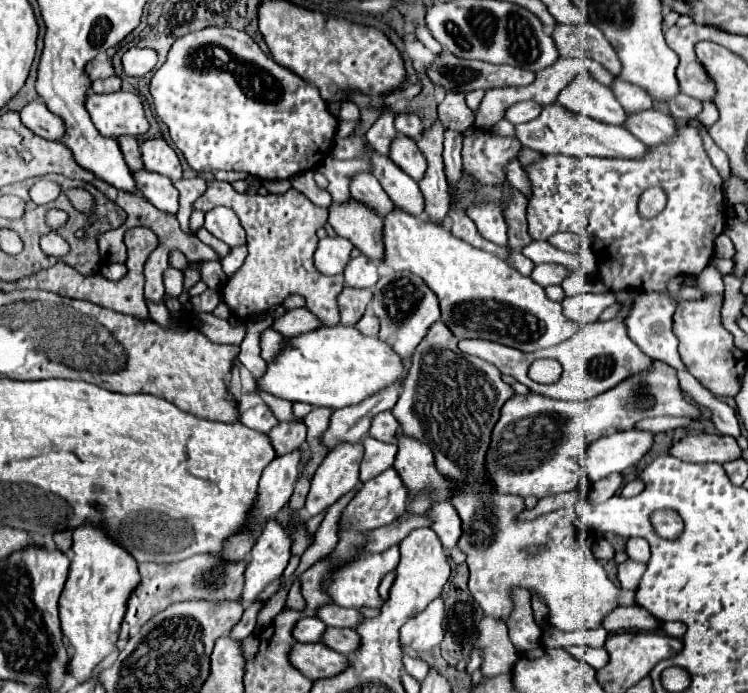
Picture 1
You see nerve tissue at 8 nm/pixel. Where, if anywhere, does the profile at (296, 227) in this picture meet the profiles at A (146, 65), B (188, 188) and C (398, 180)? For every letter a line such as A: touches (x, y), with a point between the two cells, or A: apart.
A: apart
B: touches (201, 194)
C: apart

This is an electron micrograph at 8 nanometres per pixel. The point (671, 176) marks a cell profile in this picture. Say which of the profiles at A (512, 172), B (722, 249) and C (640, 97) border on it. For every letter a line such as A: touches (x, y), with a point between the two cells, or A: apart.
A: touches (528, 180)
B: touches (714, 241)
C: apart

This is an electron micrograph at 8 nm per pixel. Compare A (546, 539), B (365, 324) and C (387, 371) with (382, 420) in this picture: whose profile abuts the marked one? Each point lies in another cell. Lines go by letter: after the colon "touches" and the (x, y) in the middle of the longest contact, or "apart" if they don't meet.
A: touches (397, 420)
B: apart
C: apart

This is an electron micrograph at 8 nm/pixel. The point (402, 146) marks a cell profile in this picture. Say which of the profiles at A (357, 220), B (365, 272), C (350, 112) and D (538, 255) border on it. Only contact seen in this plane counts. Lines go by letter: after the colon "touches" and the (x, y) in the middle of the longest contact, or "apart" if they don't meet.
A: apart
B: apart
C: apart
D: apart

